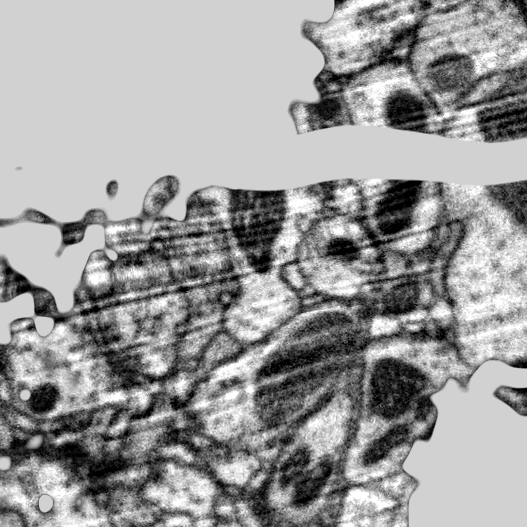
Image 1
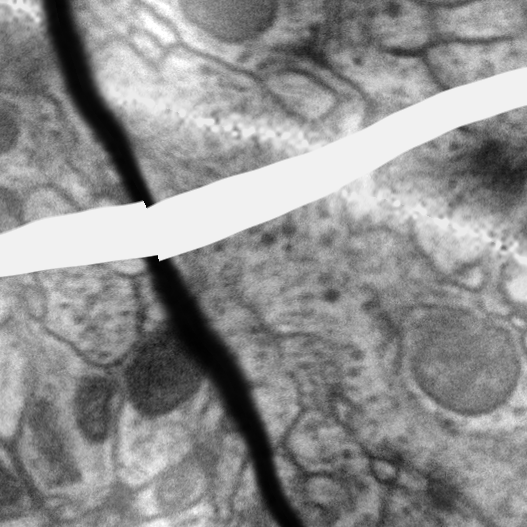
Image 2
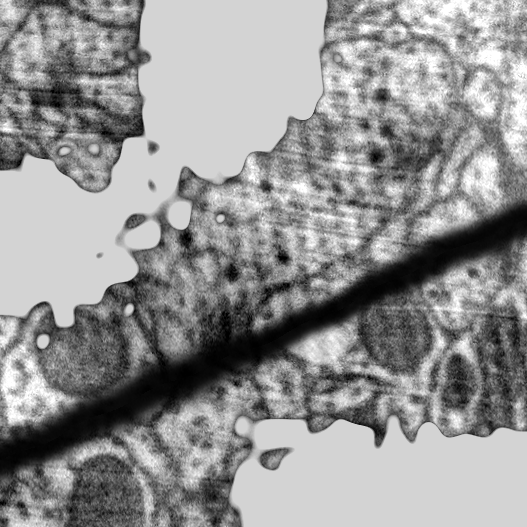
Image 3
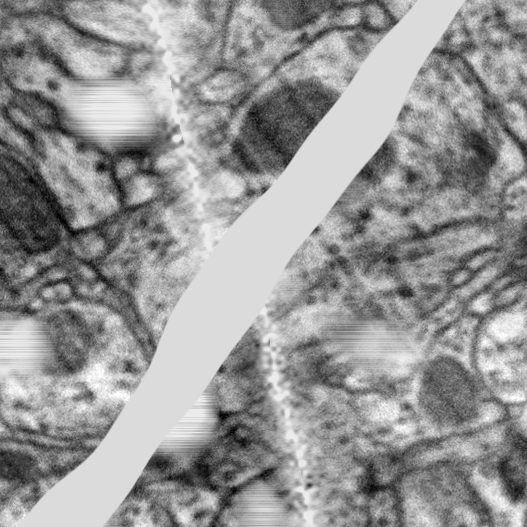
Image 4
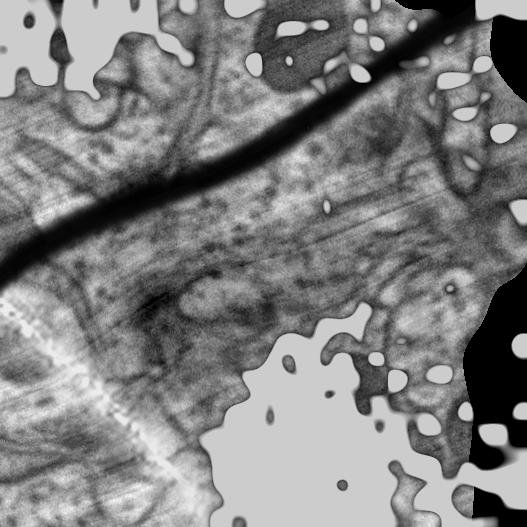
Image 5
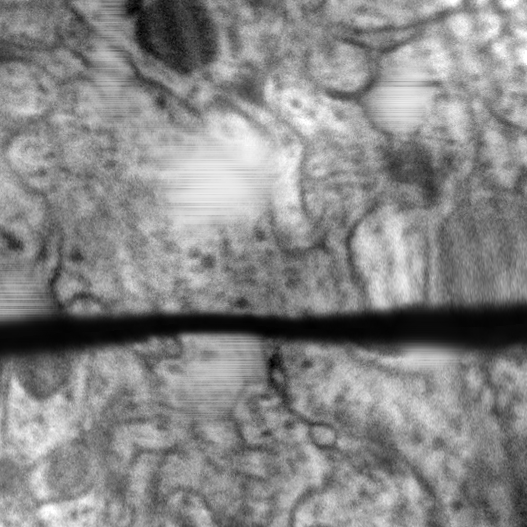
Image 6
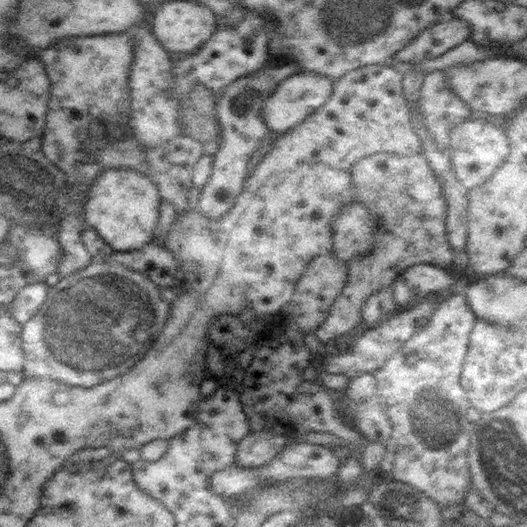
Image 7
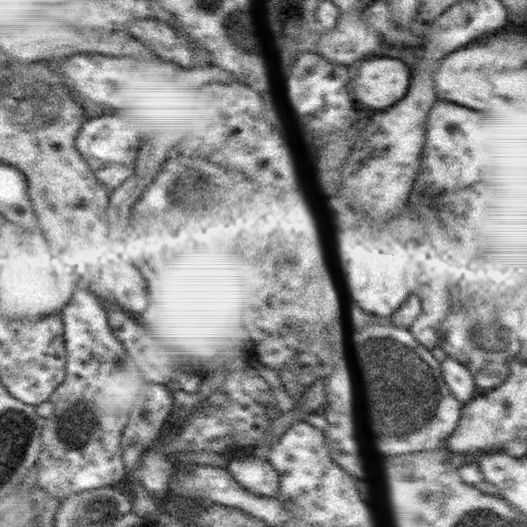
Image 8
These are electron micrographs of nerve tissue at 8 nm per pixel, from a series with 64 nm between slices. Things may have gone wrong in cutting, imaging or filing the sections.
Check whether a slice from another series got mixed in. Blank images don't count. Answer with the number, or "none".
1

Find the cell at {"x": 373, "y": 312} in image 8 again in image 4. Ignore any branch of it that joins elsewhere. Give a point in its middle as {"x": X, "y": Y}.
{"x": 79, "y": 174}

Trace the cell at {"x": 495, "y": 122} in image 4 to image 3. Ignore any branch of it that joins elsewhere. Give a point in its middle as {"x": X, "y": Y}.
{"x": 475, "y": 134}

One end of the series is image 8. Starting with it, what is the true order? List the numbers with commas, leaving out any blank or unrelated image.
8, 7, 6, 2, 3, 5, 4

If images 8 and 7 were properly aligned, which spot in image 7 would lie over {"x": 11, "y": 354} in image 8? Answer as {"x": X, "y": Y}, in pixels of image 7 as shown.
{"x": 515, "y": 367}

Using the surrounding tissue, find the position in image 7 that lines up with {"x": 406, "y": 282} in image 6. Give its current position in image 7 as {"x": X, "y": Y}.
{"x": 103, "y": 217}

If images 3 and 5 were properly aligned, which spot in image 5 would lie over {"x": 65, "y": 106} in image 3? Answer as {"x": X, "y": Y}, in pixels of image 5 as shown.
{"x": 48, "y": 162}

